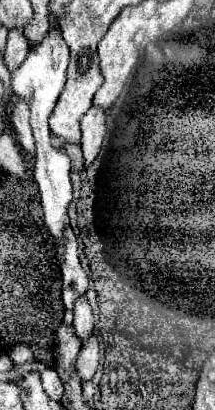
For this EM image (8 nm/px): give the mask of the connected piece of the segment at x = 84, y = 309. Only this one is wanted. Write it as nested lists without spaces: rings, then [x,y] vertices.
[[[81,296],[75,302],[73,314],[75,314],[75,320],[73,320],[75,334],[79,336],[79,340],[87,340],[91,336],[91,332],[93,332],[93,312],[91,312],[91,306],[89,306],[85,296]]]

